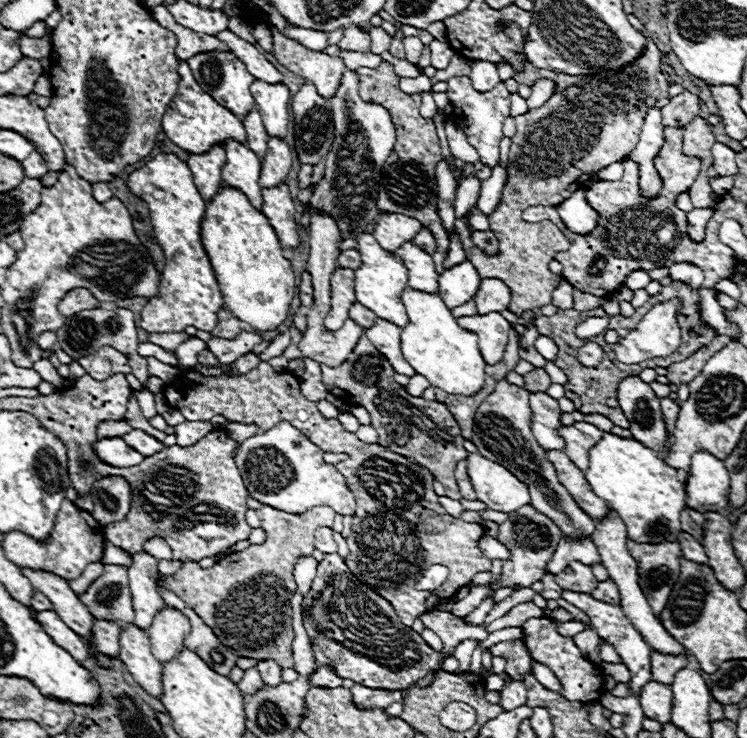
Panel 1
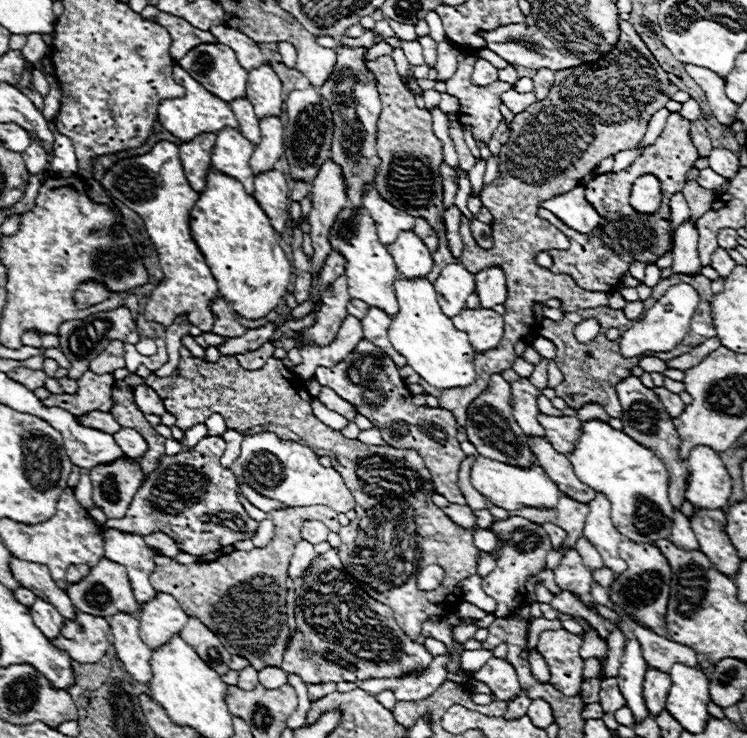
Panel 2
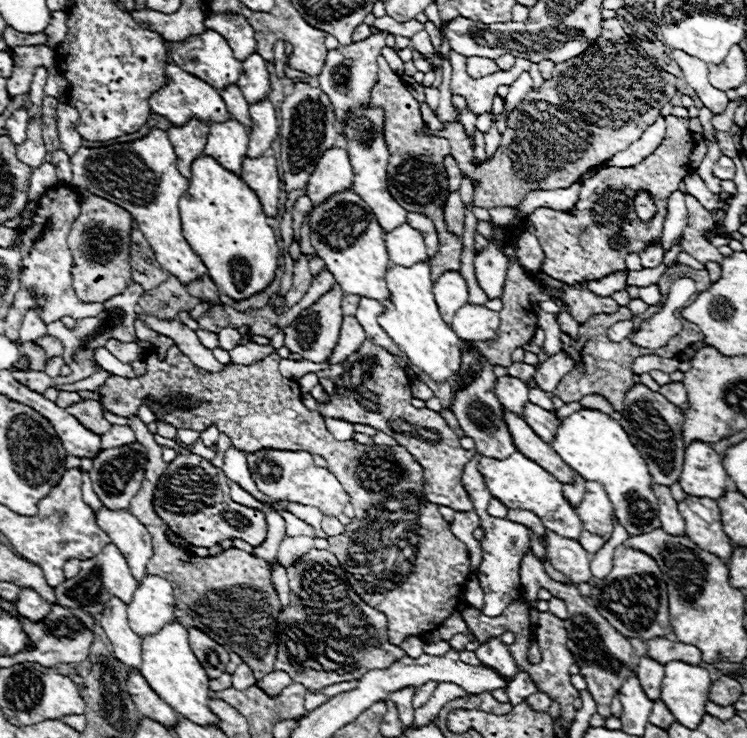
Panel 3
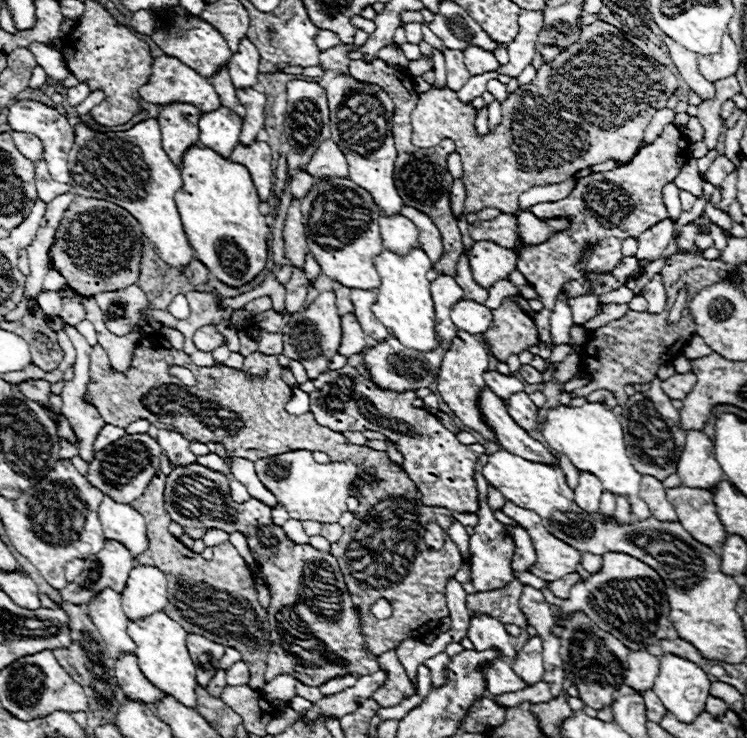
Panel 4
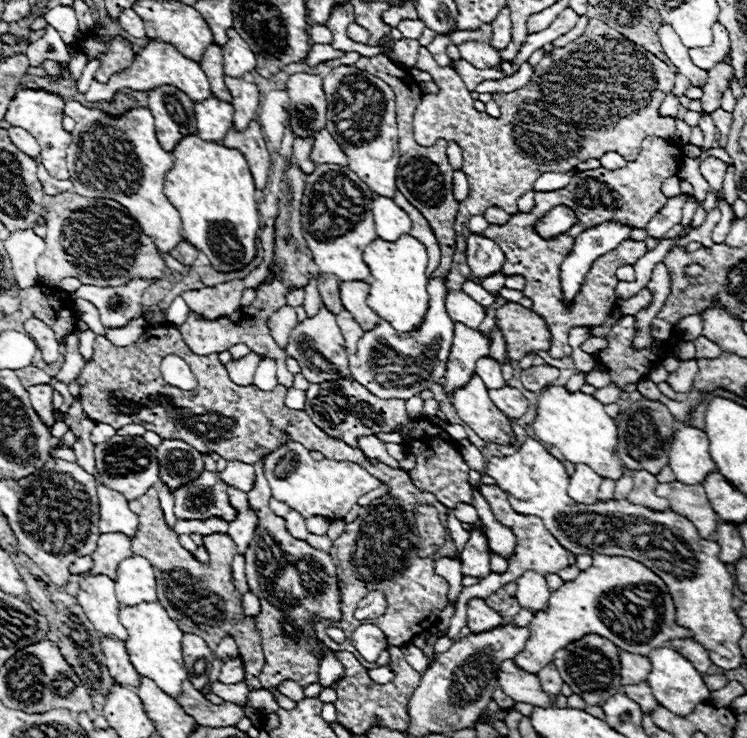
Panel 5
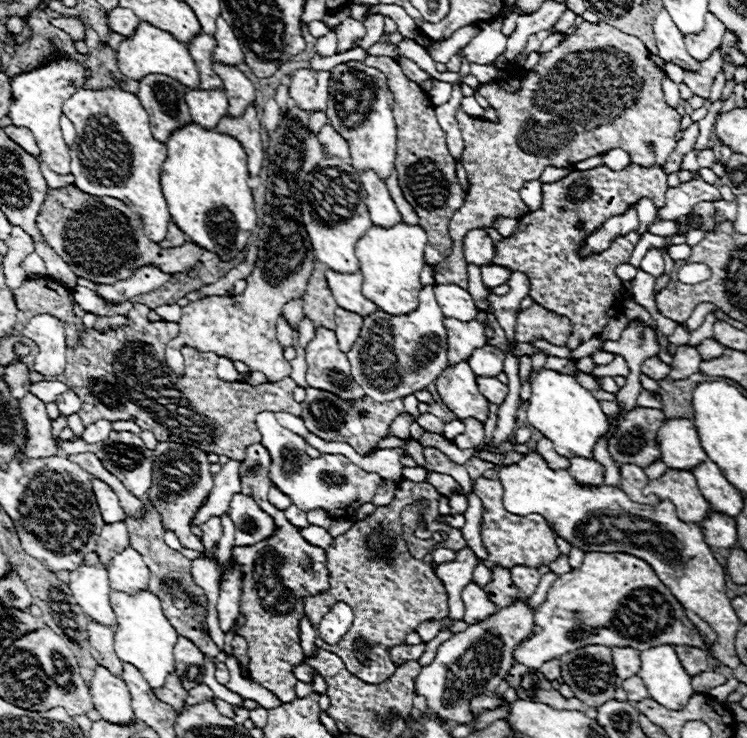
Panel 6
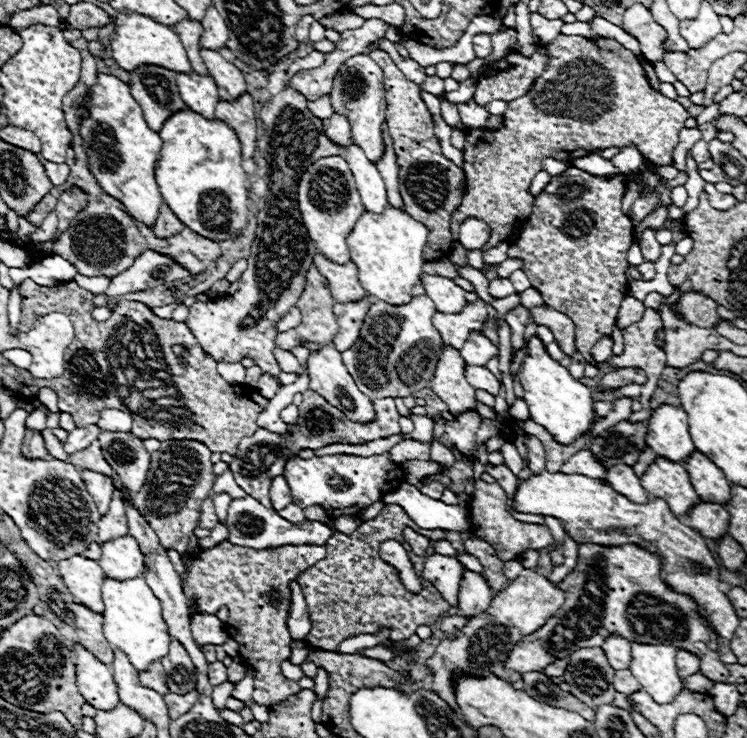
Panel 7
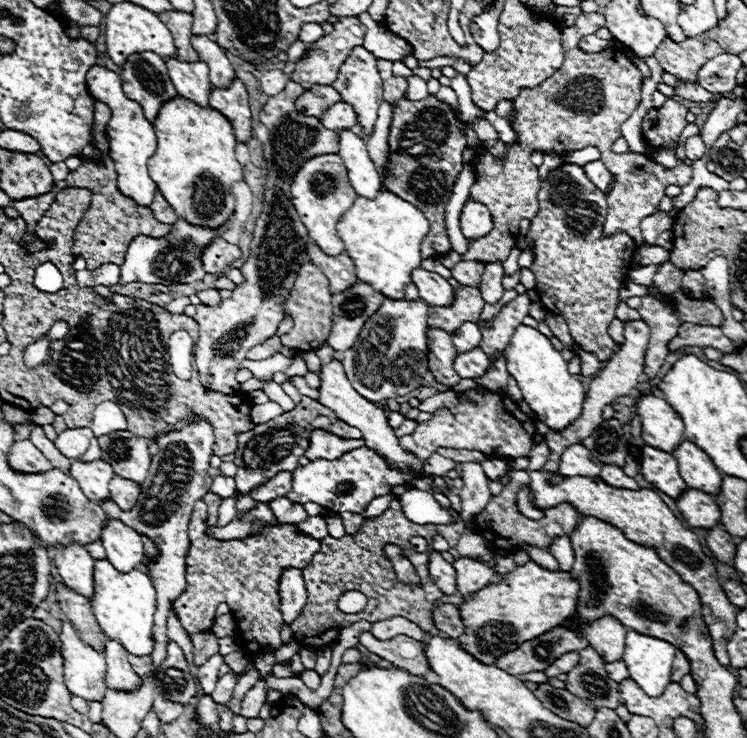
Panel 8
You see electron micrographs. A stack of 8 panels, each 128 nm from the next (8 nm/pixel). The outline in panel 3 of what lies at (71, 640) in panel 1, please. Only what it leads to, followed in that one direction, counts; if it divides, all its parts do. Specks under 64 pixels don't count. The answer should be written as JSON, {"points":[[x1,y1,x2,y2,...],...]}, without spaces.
{"points":[[20,588,18,600,14,602,14,606,16,606,16,610,18,610,22,616,26,616,26,618,32,620,32,622,38,622,40,618,44,618,44,616,50,612,50,608,52,608,52,604,46,602,46,600,44,600,36,590,32,590,32,588]]}

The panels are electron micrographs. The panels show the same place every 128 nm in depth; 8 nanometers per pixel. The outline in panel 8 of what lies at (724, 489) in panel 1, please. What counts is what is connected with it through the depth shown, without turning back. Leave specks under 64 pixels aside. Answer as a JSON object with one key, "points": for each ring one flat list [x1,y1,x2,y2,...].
{"points":[[638,394,634,412,642,422,642,438,648,446,672,452,684,440,684,422,680,414,660,396]]}

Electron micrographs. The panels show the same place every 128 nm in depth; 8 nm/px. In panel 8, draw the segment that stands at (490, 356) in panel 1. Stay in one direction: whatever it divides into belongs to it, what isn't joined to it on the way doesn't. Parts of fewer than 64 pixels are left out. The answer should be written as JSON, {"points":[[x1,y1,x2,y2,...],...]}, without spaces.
{"points":[[416,268,410,274,412,284,418,288,420,298,430,306,448,306,454,300,452,286,446,278,436,272,428,272,424,268]]}

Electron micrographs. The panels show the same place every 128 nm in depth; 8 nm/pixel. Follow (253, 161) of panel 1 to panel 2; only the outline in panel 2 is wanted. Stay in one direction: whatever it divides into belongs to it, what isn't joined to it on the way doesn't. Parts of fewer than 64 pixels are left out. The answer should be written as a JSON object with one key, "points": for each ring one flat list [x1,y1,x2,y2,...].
{"points":[[222,128,216,132,216,144,212,150,212,166,238,182,254,194,254,172,250,170,250,156,254,152,254,146,250,140,242,136,236,128]]}

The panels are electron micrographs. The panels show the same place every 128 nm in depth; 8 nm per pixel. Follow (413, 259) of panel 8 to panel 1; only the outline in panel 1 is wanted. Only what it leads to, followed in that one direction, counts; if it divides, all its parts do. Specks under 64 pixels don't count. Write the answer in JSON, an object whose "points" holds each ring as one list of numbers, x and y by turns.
{"points":[[406,288,400,300,408,314,408,326,404,326,400,332,400,348,408,364,434,388,440,388,448,394,476,394,484,386,486,378,486,362,478,350,476,334,456,324,456,318,444,306,438,294]]}

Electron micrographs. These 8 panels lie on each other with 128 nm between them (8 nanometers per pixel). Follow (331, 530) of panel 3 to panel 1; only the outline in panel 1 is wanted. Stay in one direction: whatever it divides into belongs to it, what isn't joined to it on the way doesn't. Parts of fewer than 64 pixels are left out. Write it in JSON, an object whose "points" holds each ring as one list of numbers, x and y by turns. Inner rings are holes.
{"points":[[264,506,256,512,268,534,264,544,228,554,212,568,200,568,196,562,188,562,172,576,162,578,160,586,174,592,196,614,200,614,220,642,232,648,232,654,254,660,274,660,282,668,294,668,290,598,296,590,296,582,292,578,292,568,302,554,312,554,314,530,332,524,334,510,316,506,302,514,288,514],[234,592,238,592,238,606,224,606,224,614,220,614,220,604,226,604]]}

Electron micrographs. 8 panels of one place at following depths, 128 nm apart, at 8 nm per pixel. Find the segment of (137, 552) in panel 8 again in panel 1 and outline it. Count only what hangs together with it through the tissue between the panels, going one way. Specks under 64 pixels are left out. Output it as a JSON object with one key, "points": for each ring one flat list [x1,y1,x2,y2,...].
{"points":[[164,606,154,616,152,626,146,630,152,646,152,654,160,662,172,658,184,646,184,636,188,634,188,630,190,630,188,618,182,612]]}

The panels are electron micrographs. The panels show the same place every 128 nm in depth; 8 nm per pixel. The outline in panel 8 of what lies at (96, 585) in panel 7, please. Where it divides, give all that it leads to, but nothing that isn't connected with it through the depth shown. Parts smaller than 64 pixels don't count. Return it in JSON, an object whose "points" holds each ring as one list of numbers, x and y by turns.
{"points":[[56,544,52,548,52,562,62,576,62,582,76,590,78,594,92,596,94,594,94,558,80,544]]}

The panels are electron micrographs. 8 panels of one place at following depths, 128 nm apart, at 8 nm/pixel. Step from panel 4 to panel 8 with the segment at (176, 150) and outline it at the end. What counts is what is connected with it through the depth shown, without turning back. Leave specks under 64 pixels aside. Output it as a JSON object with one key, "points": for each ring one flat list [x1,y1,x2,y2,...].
{"points":[[152,52,132,54,124,62,120,78,124,84,130,86,130,88,124,88,124,94,140,102,150,122,154,122,160,106,166,100,178,96,172,82,168,80,166,62,158,58,158,54,152,54]]}

